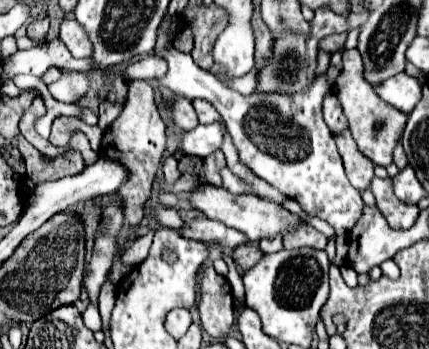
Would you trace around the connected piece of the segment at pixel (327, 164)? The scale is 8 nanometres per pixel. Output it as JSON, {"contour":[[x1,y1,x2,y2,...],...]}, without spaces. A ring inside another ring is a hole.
{"contour":[[160,31,158,35,156,53,164,57,170,67,160,83,172,93,210,101,222,115,244,165,280,189,286,197,296,199,308,215,328,221,336,235,346,235,354,227,362,215,364,203,358,195,358,189,354,189,346,179,336,143,322,119,322,97,330,91,326,75,320,75,304,91,238,95,236,91,222,87,222,83,218,83,212,73,200,69,188,53,174,49,168,43,166,31]]}

